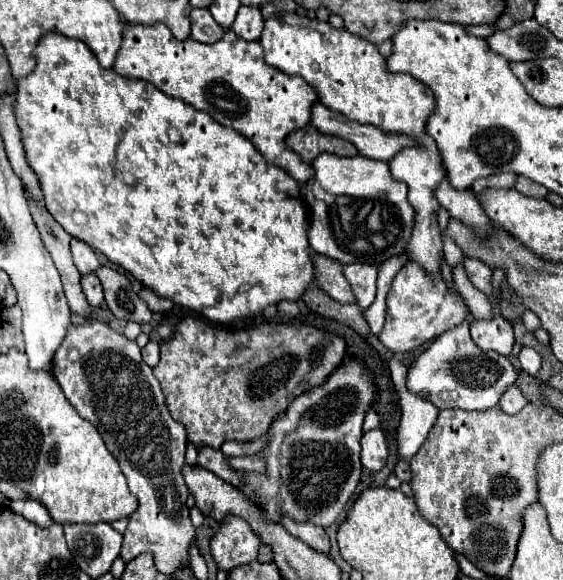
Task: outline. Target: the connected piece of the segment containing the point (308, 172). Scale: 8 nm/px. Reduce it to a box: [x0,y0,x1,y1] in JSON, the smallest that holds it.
[114,24,318,186]

